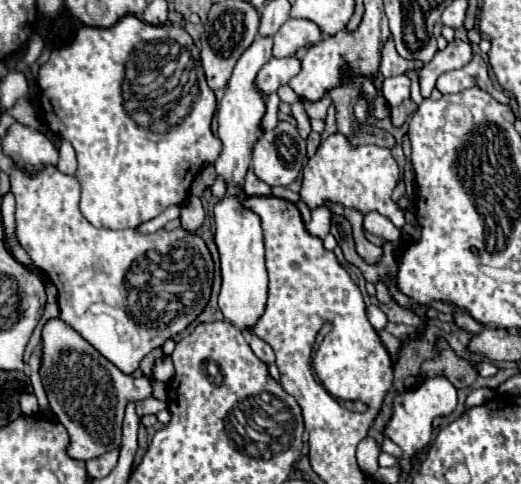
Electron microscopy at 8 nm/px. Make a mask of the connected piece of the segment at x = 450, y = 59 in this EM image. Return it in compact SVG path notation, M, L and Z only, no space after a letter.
M454 39L452 43L448 43L448 47L444 51L438 51L434 55L434 59L422 71L418 71L422 97L424 99L430 97L438 75L442 75L444 71L450 71L450 69L462 69L470 59L472 59L472 47L468 41Z

